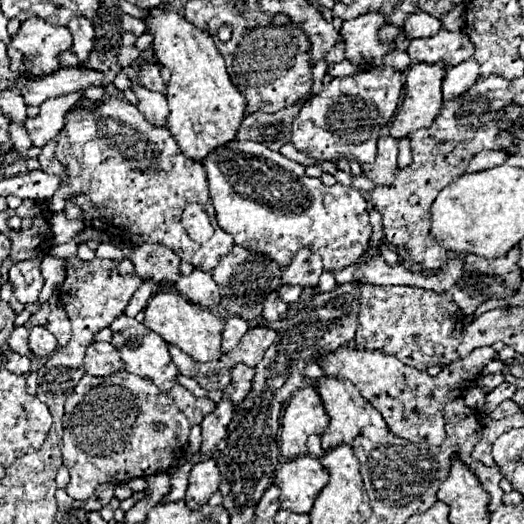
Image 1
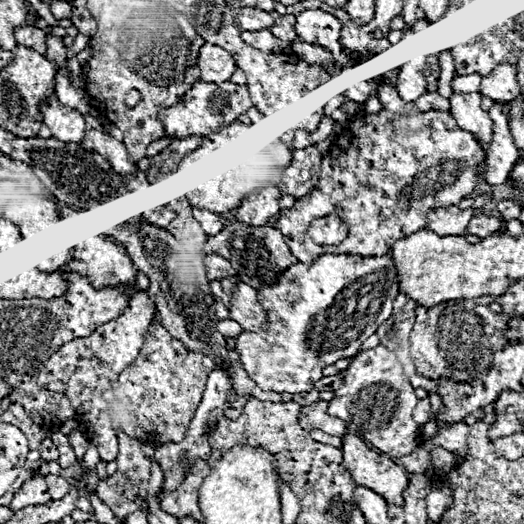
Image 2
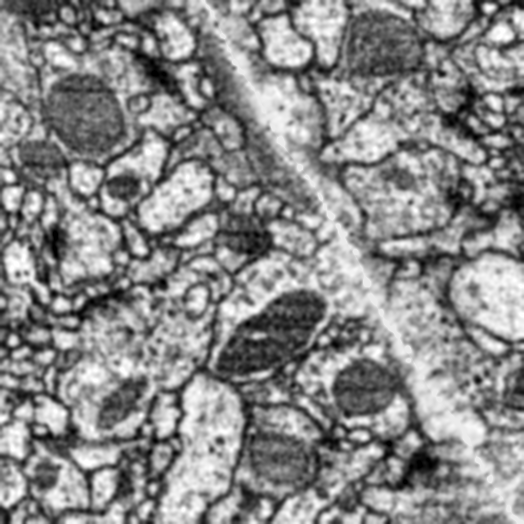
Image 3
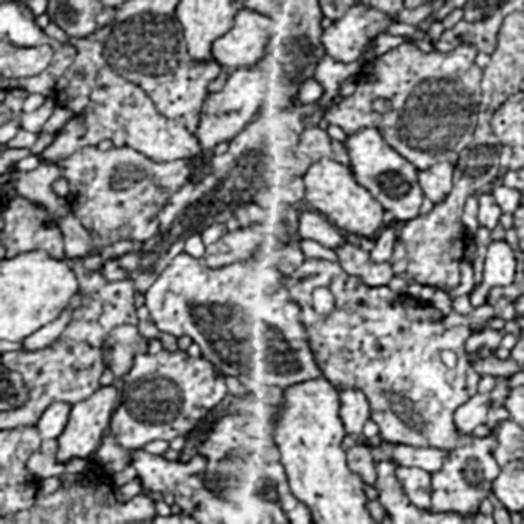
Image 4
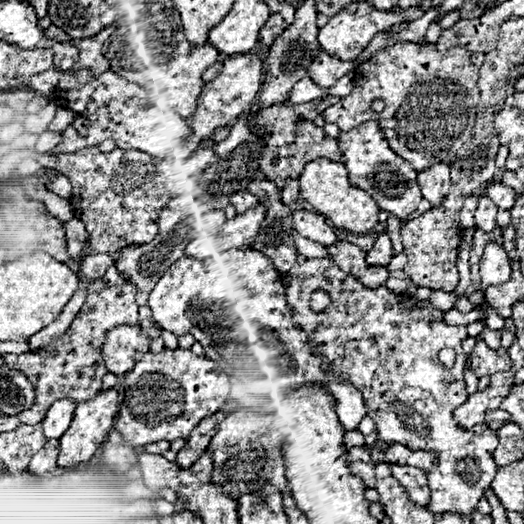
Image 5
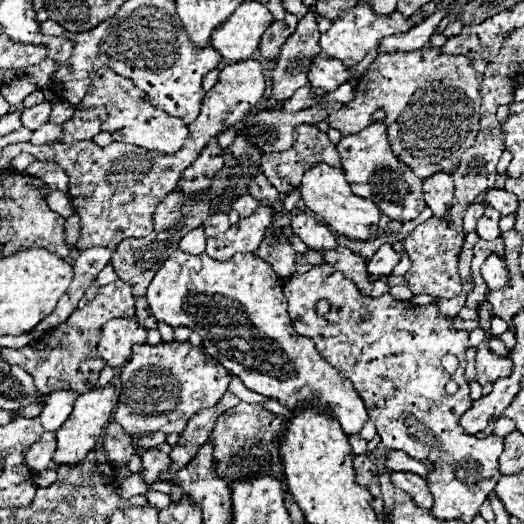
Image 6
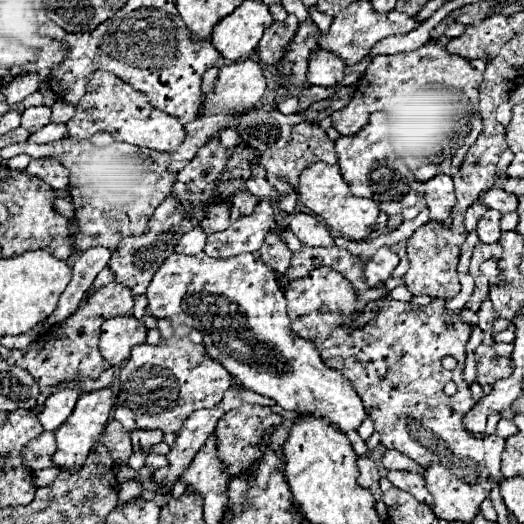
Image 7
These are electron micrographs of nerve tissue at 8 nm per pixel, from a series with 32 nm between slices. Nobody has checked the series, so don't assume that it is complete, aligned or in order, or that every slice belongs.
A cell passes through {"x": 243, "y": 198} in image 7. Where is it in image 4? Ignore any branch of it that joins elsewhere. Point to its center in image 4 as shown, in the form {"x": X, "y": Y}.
{"x": 248, "y": 215}

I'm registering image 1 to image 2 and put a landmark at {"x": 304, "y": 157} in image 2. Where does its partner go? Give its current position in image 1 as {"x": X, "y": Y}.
{"x": 141, "y": 263}

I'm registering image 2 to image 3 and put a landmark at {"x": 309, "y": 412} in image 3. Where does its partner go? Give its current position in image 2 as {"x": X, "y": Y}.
{"x": 410, "y": 361}

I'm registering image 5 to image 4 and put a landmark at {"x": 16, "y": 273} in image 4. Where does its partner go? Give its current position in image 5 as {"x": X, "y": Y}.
{"x": 19, "y": 274}

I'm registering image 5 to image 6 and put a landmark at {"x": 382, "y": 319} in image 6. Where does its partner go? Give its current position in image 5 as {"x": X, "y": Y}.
{"x": 380, "y": 313}

